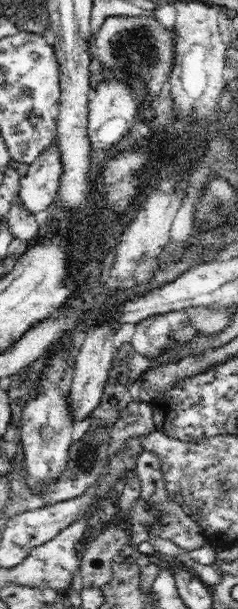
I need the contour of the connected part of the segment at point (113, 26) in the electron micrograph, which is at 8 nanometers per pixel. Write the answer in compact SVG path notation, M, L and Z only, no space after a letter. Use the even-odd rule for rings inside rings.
M107 16L101 30L89 40L89 57L97 59L103 68L127 70L129 76L137 74L147 82L147 103L159 95L168 81L174 65L174 40L176 33L157 22L153 16Z

